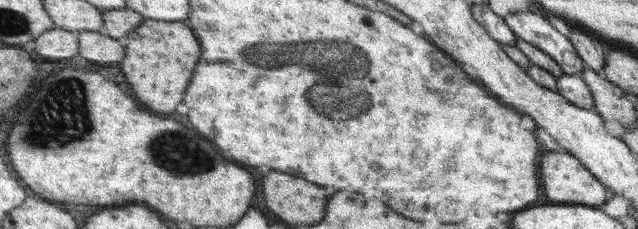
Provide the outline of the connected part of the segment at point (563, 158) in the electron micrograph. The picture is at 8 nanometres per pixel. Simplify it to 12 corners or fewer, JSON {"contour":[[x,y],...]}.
{"contour":[[565,151],[540,155],[546,199],[592,207],[608,188]]}

